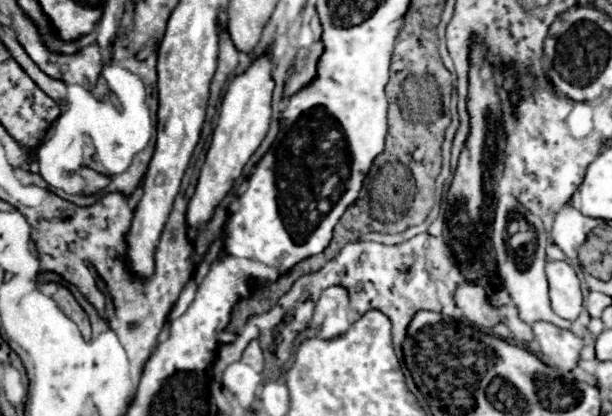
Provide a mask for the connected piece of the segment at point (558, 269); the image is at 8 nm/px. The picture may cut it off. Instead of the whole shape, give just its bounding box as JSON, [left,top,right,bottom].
[546,261,584,321]

